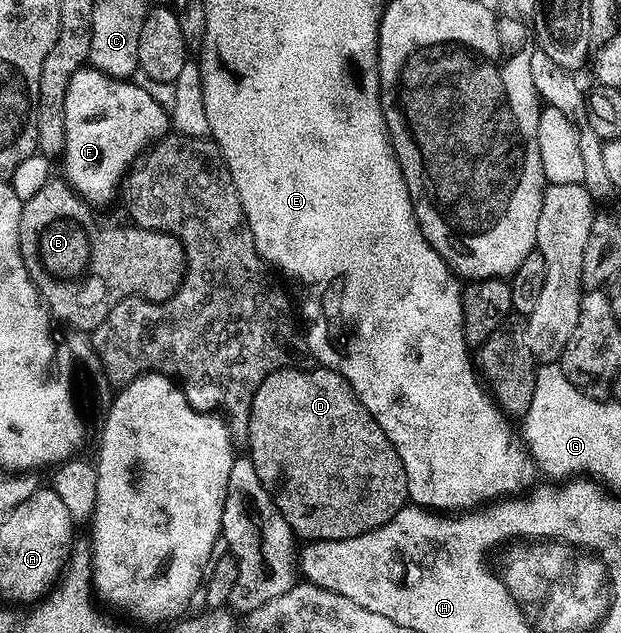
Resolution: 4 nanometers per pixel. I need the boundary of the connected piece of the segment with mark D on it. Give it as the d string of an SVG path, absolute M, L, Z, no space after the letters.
M290 368L276 370L259 384L259 388L253 394L251 400L251 412L249 413L249 441L247 443L247 457L255 464L255 472L263 484L263 488L271 496L275 508L287 520L287 524L293 529L294 535L305 542L330 542L331 540L351 540L355 536L363 536L367 532L377 530L383 524L391 521L396 514L409 502L409 489L407 488L407 472L403 468L403 460L399 460L399 452L387 440L387 432L379 428L375 416L363 408L359 396L347 384L343 376L339 376L333 370L324 368Z

